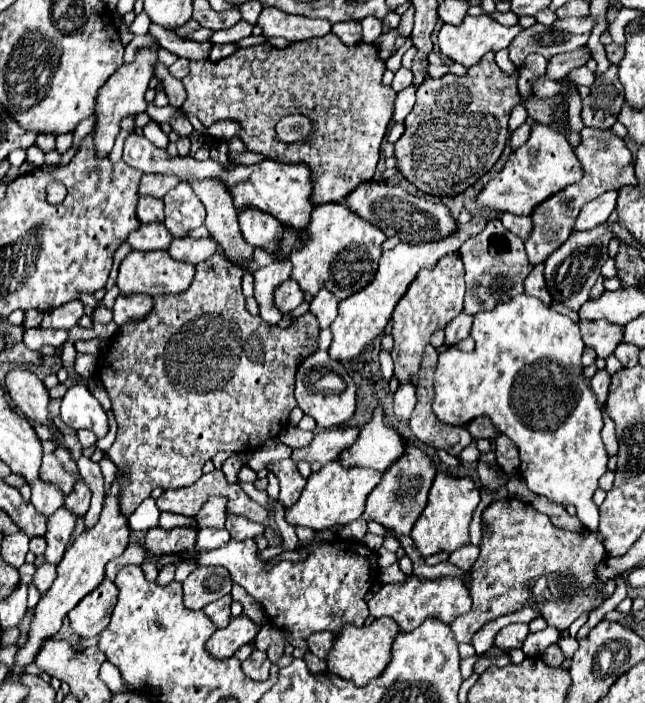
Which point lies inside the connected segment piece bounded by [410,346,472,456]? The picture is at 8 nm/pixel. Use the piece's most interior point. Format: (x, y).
(427, 428)

